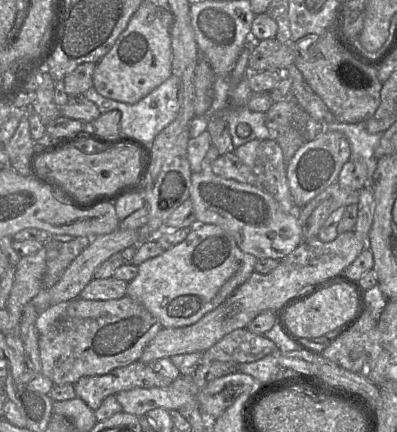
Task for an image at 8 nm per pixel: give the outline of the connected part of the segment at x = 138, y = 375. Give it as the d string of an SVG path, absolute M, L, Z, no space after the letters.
M139 360L103 375L83 376L73 385L77 397L95 411L109 395L133 388L165 388L172 381Z

